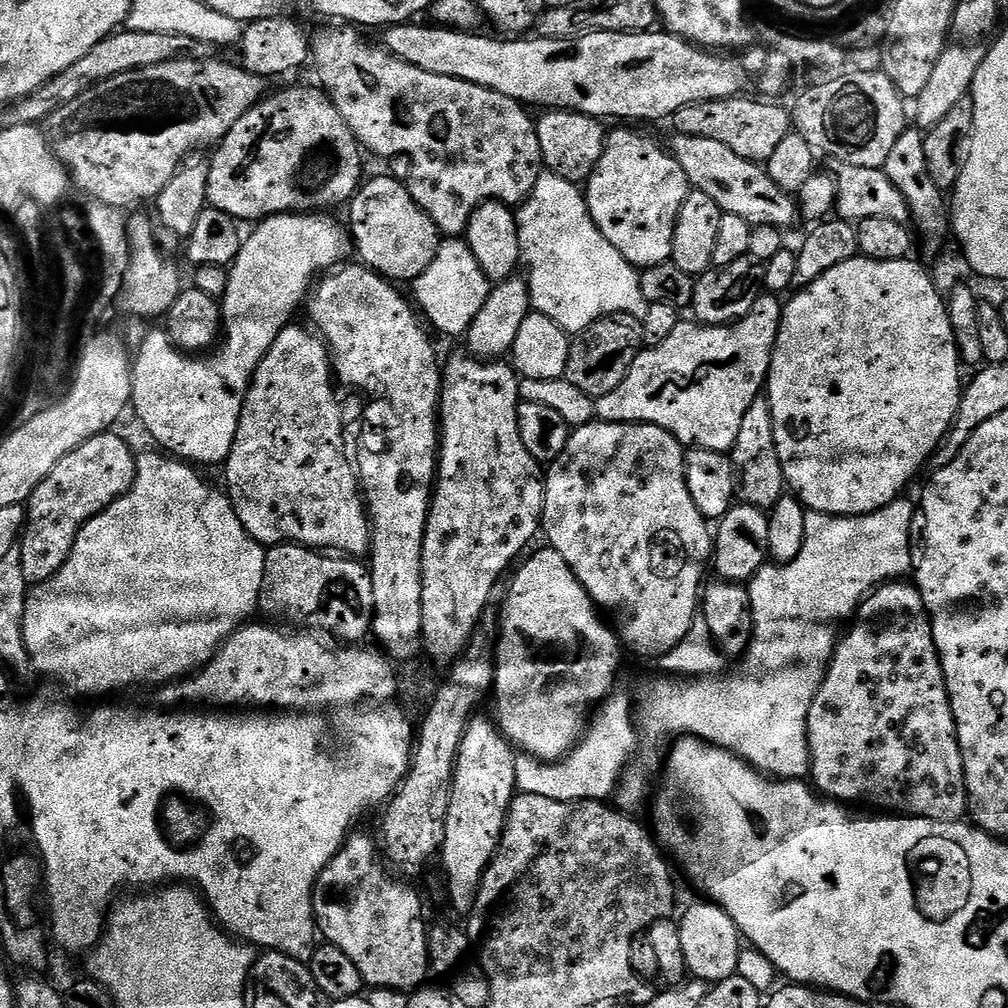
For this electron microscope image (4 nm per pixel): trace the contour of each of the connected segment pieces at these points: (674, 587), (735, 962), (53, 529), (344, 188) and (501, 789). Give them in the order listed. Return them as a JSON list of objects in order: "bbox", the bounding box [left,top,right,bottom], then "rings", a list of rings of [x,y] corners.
[{"bbox":[542,419,714,658],"rings":[[[597,419],[591,424],[583,424],[569,435],[566,450],[552,464],[547,465],[544,478],[542,536],[548,539],[545,541],[555,552],[562,554],[566,566],[570,566],[578,582],[582,582],[593,604],[610,621],[621,645],[625,649],[633,648],[636,652],[649,652],[649,657],[652,658],[674,650],[674,646],[678,646],[678,642],[686,638],[690,626],[697,623],[702,585],[706,580],[704,567],[707,564],[709,567],[714,556],[714,536],[710,531],[709,521],[705,520],[698,506],[694,506],[694,498],[690,498],[690,486],[686,486],[685,451],[684,445],[676,441],[670,433],[653,424],[608,424]]]},{"bbox":[679,902,742,986],"rings":[[[703,902],[704,904],[692,904],[684,912],[684,917],[679,917],[680,937],[682,938],[682,954],[686,958],[688,976],[697,980],[704,980],[709,986],[722,982],[726,978],[737,975],[740,968],[740,944],[742,937],[740,927],[726,914],[726,910],[718,904]]]},{"bbox":[18,430,137,586],"rings":[[[109,430],[98,434],[94,438],[90,438],[86,442],[82,442],[82,446],[78,446],[70,454],[66,454],[66,458],[62,458],[62,462],[58,462],[58,466],[54,466],[54,470],[50,470],[50,474],[39,484],[34,490],[34,494],[28,500],[26,505],[26,519],[24,522],[24,535],[20,537],[18,547],[22,550],[22,574],[26,574],[29,585],[35,586],[45,584],[54,574],[58,574],[58,570],[62,570],[62,566],[66,562],[66,558],[70,558],[70,550],[74,550],[74,542],[78,538],[78,534],[82,530],[82,526],[86,522],[90,522],[99,512],[105,512],[106,509],[116,501],[119,496],[125,496],[132,489],[132,484],[136,481],[136,457],[137,453],[132,452],[132,448],[120,436],[115,436],[115,431]]]},{"bbox":[208,86,362,222],"rings":[[[316,86],[265,95],[234,122],[213,152],[216,153],[210,156],[208,165],[208,204],[230,214],[237,222],[259,222],[283,212],[332,210],[335,204],[347,205],[362,183],[361,146],[350,126],[346,126],[346,118],[338,114],[334,102]]]},{"bbox":[438,715,518,914],"rings":[[[473,715],[465,725],[456,751],[450,810],[446,814],[446,834],[438,853],[439,863],[444,863],[444,884],[448,887],[448,900],[463,914],[472,911],[480,879],[496,853],[496,847],[500,845],[508,807],[518,792],[514,778],[517,753],[495,723],[489,717],[487,720],[480,715]]]}]

